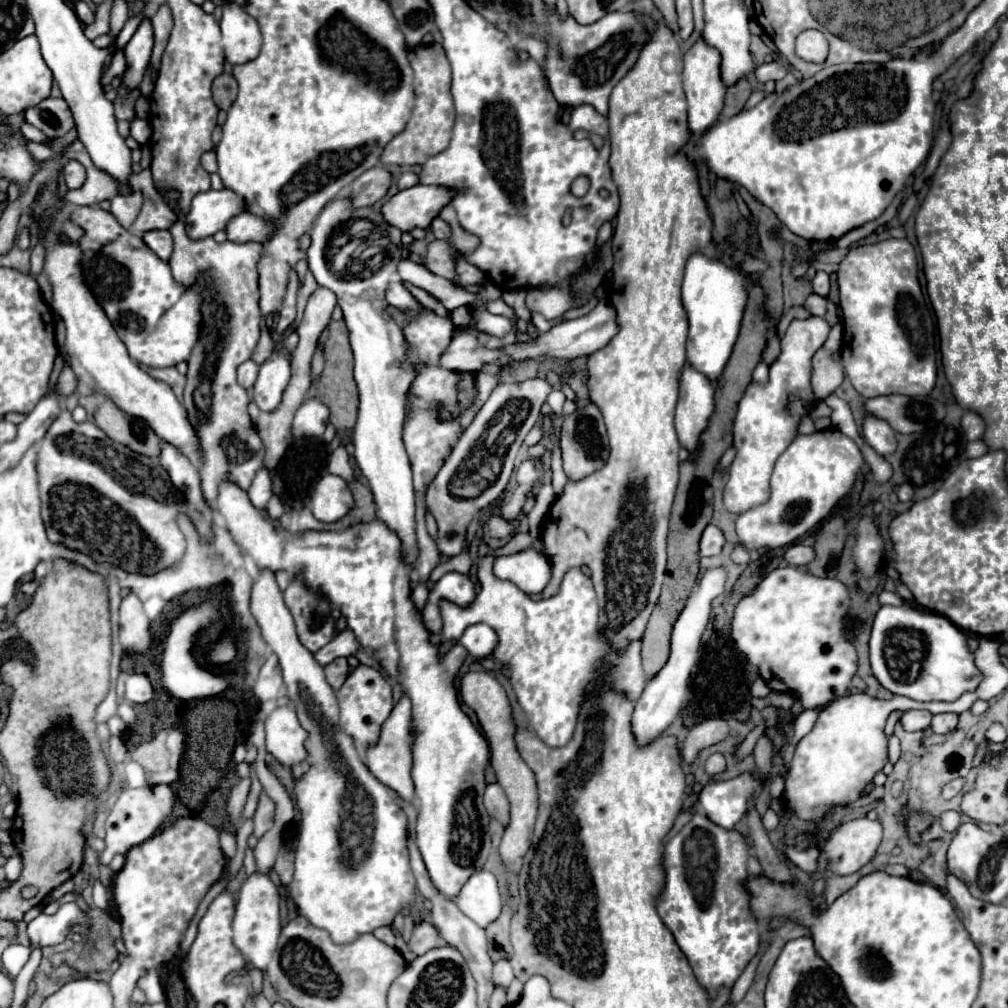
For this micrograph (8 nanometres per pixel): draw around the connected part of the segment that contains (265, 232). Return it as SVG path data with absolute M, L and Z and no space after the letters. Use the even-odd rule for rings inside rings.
M244 211L244 213L230 219L230 223L226 227L226 239L234 241L234 243L266 241L272 231L274 231L272 223L266 223L264 219Z

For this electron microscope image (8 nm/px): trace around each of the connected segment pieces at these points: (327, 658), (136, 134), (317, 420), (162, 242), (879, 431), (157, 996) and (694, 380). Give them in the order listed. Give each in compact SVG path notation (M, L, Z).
M344 629L334 641L330 641L318 653L314 653L314 657L320 665L328 665L338 657L352 657L360 649L362 647L360 647L360 641L356 639L356 635L352 635L352 631L348 631L348 629Z
M134 119L130 125L130 135L138 141L148 141L152 135L152 127L146 119Z
M312 397L296 411L292 433L296 437L320 437L330 417L328 405L320 397Z
M146 231L142 235L142 241L164 261L172 255L172 237L168 231Z
M864 415L864 439L878 455L890 455L896 449L896 437L892 427L884 423L884 419L872 419L872 415Z
M152 969L152 971L148 971L146 975L142 975L142 977L138 979L138 987L146 993L148 1003L164 1001L164 989L162 989L162 983L160 983L158 969Z
M688 363L680 373L680 397L676 405L676 433L688 451L696 449L698 435L704 431L708 417L714 411L714 387L700 375L692 371Z

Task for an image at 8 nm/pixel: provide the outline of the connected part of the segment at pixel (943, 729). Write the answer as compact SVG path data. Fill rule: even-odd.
M942 713L942 715L934 715L932 717L930 729L936 735L946 735L946 733L954 731L956 725L958 725L958 715L954 715L954 713Z

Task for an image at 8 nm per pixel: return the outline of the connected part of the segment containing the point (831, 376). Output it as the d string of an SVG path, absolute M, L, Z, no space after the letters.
M834 325L830 331L828 341L816 351L812 359L812 389L816 399L824 399L844 381L844 367L840 359L834 359L834 355L840 353L840 337L842 337L842 325Z

